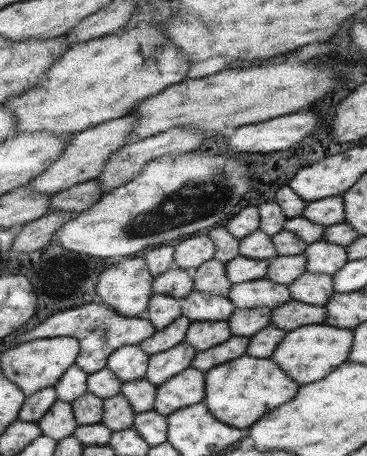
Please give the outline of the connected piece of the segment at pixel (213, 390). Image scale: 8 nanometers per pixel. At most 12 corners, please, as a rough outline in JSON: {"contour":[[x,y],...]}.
{"contour":[[244,354],[204,373],[201,403],[244,432],[298,384]]}

